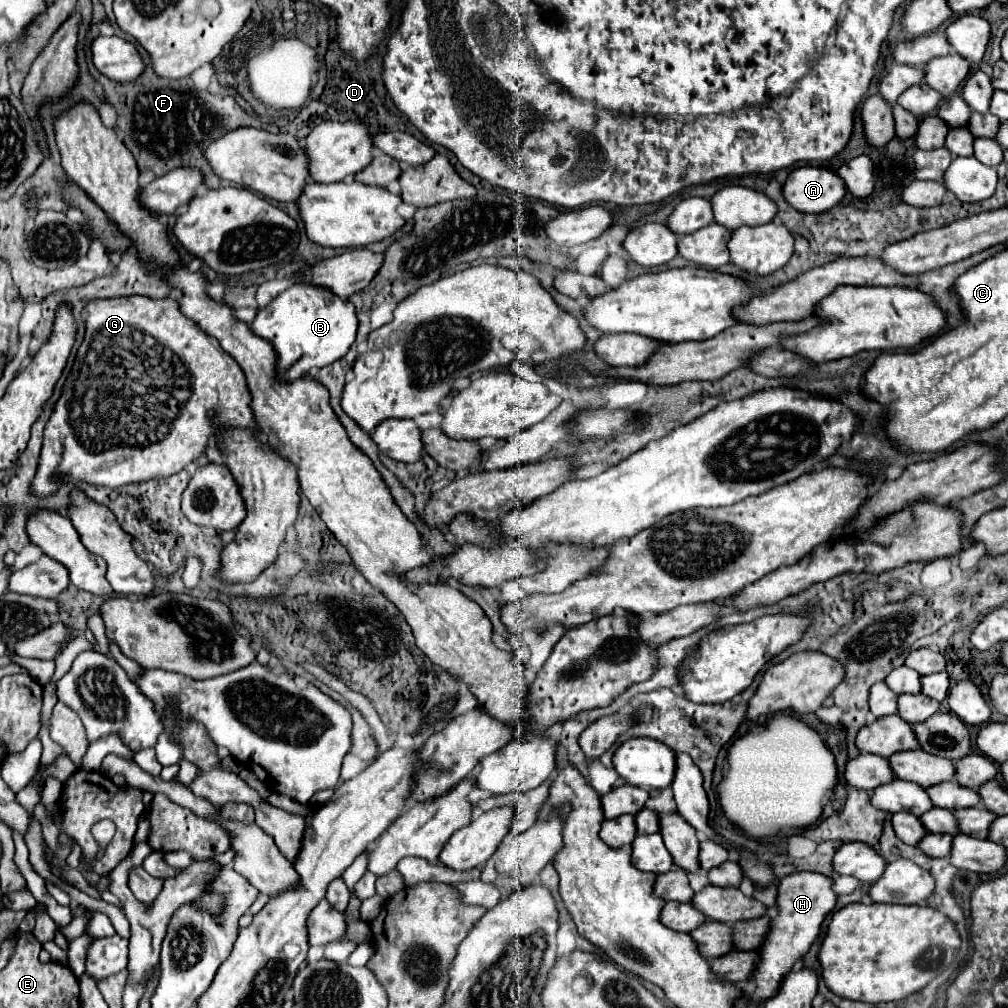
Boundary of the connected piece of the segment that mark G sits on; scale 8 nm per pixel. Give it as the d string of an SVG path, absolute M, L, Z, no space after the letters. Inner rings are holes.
M145 296L93 300L85 306L85 312L85 338L63 384L61 398L53 406L53 416L45 426L41 460L35 480L31 482L33 496L47 498L55 494L61 482L51 480L117 488L133 482L167 478L203 456L219 430L227 426L257 430L243 370L219 346L217 338L209 336L197 322L181 314L173 300L151 300ZM131 342L157 344L155 348L131 348ZM209 412L215 412L215 416L211 418Z

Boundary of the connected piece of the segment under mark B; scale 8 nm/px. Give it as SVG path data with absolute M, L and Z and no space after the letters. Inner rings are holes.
M293 284L269 306L259 310L249 328L255 336L271 342L277 354L277 378L281 382L291 382L295 378L303 378L315 366L323 368L343 358L349 346L355 342L357 316L351 302L337 298L329 290L309 284Z

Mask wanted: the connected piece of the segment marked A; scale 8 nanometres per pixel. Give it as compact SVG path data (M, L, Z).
M801 166L787 176L783 196L791 208L797 208L797 212L821 214L841 202L845 184L833 170Z

